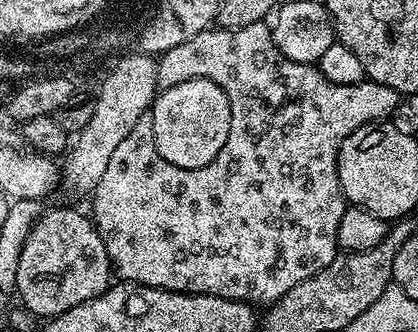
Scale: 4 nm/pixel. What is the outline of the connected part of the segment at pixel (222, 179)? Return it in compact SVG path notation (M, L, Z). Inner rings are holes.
M262 22L232 30L213 31L200 32L195 38L164 52L157 65L157 86L158 89L161 89L168 86L169 83L179 84L186 77L201 77L204 82L209 82L211 86L219 88L219 92L223 94L223 98L227 102L231 122L223 150L216 155L216 159L213 159L212 163L208 164L208 167L183 170L182 167L175 166L174 163L169 163L167 158L163 158L161 147L154 137L154 123L152 122L154 115L152 111L144 112L139 118L139 122L135 122L131 134L127 134L127 138L123 138L123 142L119 142L115 154L111 154L111 162L107 162L107 170L103 170L103 178L99 178L99 182L93 187L91 219L98 234L103 238L103 246L109 255L112 271L116 275L118 272L121 275L118 277L122 281L131 284L146 284L168 292L201 292L204 296L218 296L228 300L248 301L254 306L268 306L280 300L283 294L287 294L287 290L291 290L291 286L295 286L299 282L311 278L319 270L323 270L323 266L330 264L339 255L337 231L339 230L339 218L343 218L347 201L345 195L341 193L337 177L337 152L343 141L352 132L359 130L359 126L376 124L392 117L397 110L399 93L387 86L372 82L362 82L351 86L336 84L325 77L320 67L284 59L280 50L275 46L268 23Z

